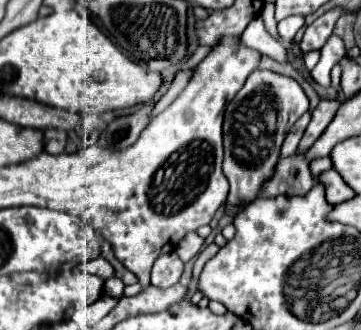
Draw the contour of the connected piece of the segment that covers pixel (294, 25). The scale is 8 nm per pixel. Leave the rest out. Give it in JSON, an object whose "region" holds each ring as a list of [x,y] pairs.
{"region":[[[286,17],[278,23],[278,33],[282,41],[292,41],[298,29],[304,25],[304,17]]]}

